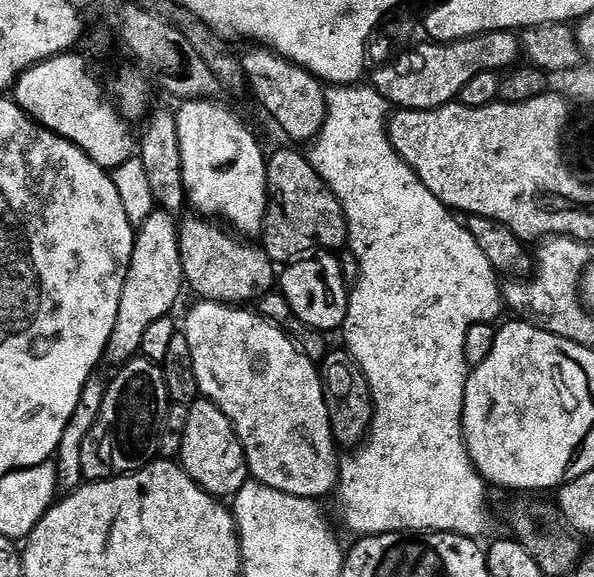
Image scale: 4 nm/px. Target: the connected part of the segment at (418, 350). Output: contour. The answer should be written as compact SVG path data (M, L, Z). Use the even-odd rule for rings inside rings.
M332 85L325 90L324 93L324 112L326 113L326 121L320 126L320 134L315 139L311 140L310 148L307 152L308 162L311 163L312 168L318 173L318 177L322 177L322 181L334 193L334 197L338 197L338 201L344 210L344 216L348 222L348 242L347 246L354 253L354 257L358 257L358 265L360 266L360 276L356 282L356 286L351 288L348 297L348 316L342 328L342 336L344 335L343 346L346 348L348 354L354 357L354 361L362 369L362 373L366 377L366 381L372 390L372 425L364 440L359 447L355 448L351 453L339 460L338 463L338 482L334 492L334 500L340 506L340 519L353 531L353 536L363 537L365 535L385 535L386 533L394 533L395 531L407 531L415 533L418 531L449 531L455 535L464 535L468 539L479 540L480 534L488 527L488 503L484 500L484 490L486 484L483 477L476 471L476 466L472 463L472 458L468 456L468 447L464 444L464 394L466 393L466 385L468 384L468 377L470 368L466 357L464 356L464 349L466 347L466 333L472 328L475 323L492 323L500 315L500 307L502 308L502 283L499 283L498 272L490 265L490 260L486 258L486 253L482 253L482 248L478 245L478 241L474 241L474 237L470 237L467 226L463 222L460 223L455 214L445 205L442 201L438 201L438 197L434 197L434 193L430 193L430 189L426 189L426 185L420 183L420 179L416 176L416 170L410 166L401 155L397 155L396 151L392 148L392 142L388 139L386 130L386 120L390 115L390 104L387 99L382 97L382 93L378 93L375 87L371 85Z

